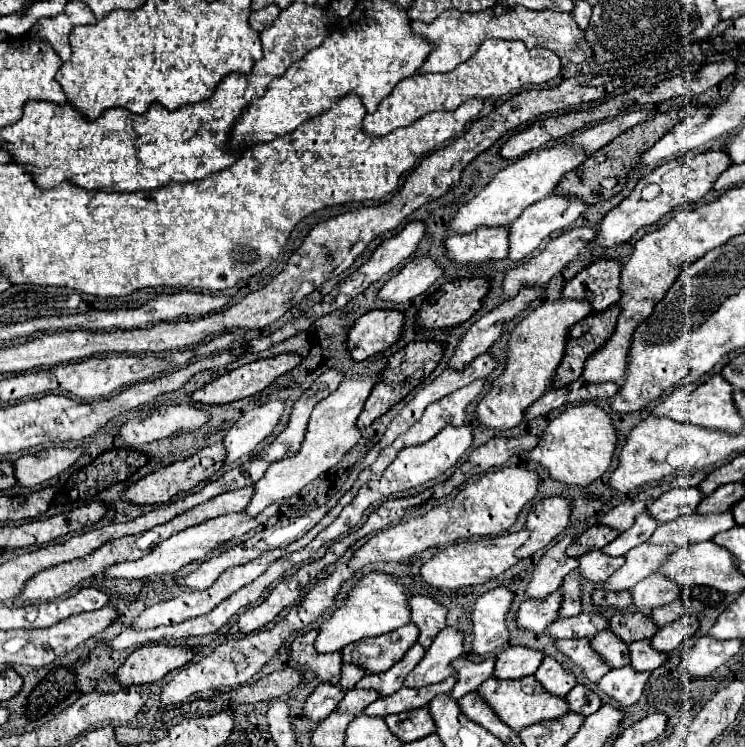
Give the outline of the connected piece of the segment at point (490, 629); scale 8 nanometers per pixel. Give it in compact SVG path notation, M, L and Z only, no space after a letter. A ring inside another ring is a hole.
M495 587L477 597L471 613L459 617L459 623L469 623L473 629L473 653L487 655L507 641L505 613L513 601L507 587Z

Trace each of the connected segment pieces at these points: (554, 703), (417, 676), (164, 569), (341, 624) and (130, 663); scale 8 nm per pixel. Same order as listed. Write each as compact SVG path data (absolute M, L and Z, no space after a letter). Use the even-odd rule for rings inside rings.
M489 677L487 681L481 683L481 687L475 691L493 711L495 715L509 725L513 731L521 731L529 725L541 723L541 721L551 721L563 717L569 709L563 697L551 697L537 681L535 677L525 677L523 681L499 681L495 677Z
M445 627L433 639L419 665L405 677L405 687L425 687L445 681L453 669L451 661L463 653L463 635L457 629Z
M279 503L277 505L271 505L267 507L261 515L257 515L255 519L249 519L245 513L231 513L231 515L223 515L223 517L215 517L211 521L205 521L201 525L195 525L191 529L183 529L179 533L175 533L173 537L161 541L155 549L151 549L145 557L141 559L135 559L135 561L127 561L127 563L115 563L111 567L107 567L103 571L103 577L109 577L109 579L145 579L145 577L151 577L151 575L165 575L165 573L175 573L179 571L181 567L185 567L187 563L191 561L199 561L199 559L205 559L211 551L215 549L221 549L227 541L235 539L235 537L243 537L247 531L251 531L253 527L265 523L275 511L277 511Z
M369 573L353 587L353 591L347 595L343 605L321 623L317 639L315 639L315 651L317 653L335 653L341 651L345 645L355 643L363 637L377 637L383 633L389 633L401 625L409 623L409 609L407 609L409 593L403 591L403 587L385 573Z
M143 645L133 651L125 663L115 671L115 681L121 687L153 683L165 677L169 671L185 665L193 657L187 647L169 647L169 645Z

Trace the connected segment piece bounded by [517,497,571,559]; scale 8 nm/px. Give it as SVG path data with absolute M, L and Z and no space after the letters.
M547 497L537 501L527 515L525 529L529 531L529 537L517 549L517 557L531 557L535 551L547 547L567 527L569 513L569 501L563 497Z

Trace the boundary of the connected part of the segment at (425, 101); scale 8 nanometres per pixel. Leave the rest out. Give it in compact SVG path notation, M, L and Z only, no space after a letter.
M487 39L479 45L479 49L475 51L475 57L467 59L465 63L461 63L459 67L455 67L449 73L417 73L409 79L403 79L397 83L397 87L379 103L375 113L367 113L363 119L363 129L369 135L387 135L399 127L407 127L413 121L417 121L419 117L423 117L425 113L431 111L455 111L461 103L465 103L471 97L481 97L481 99L497 99L513 89L525 87L525 85L539 85L545 83L549 79L553 79L561 69L561 61L559 57L543 47L535 47L535 49L527 49L523 41L495 41L495 39Z

